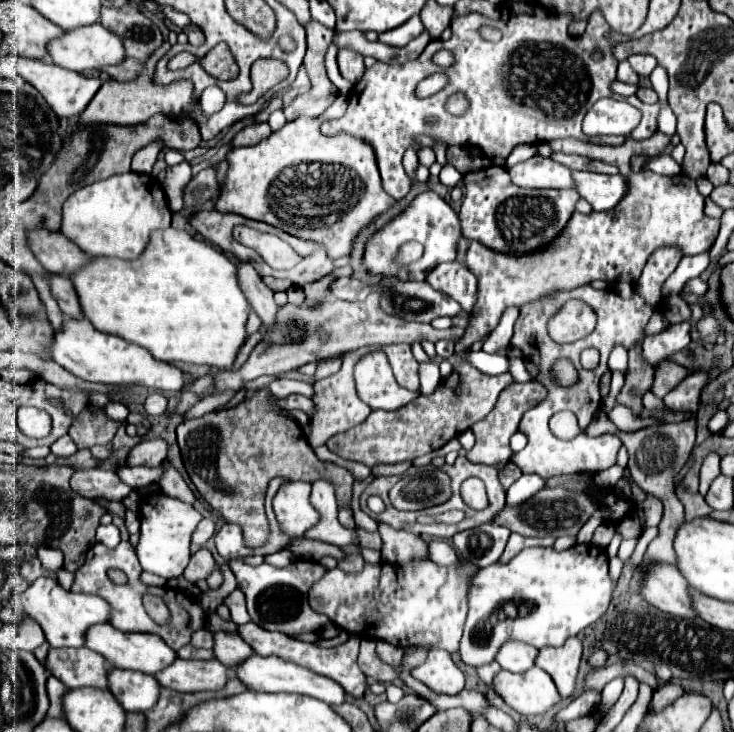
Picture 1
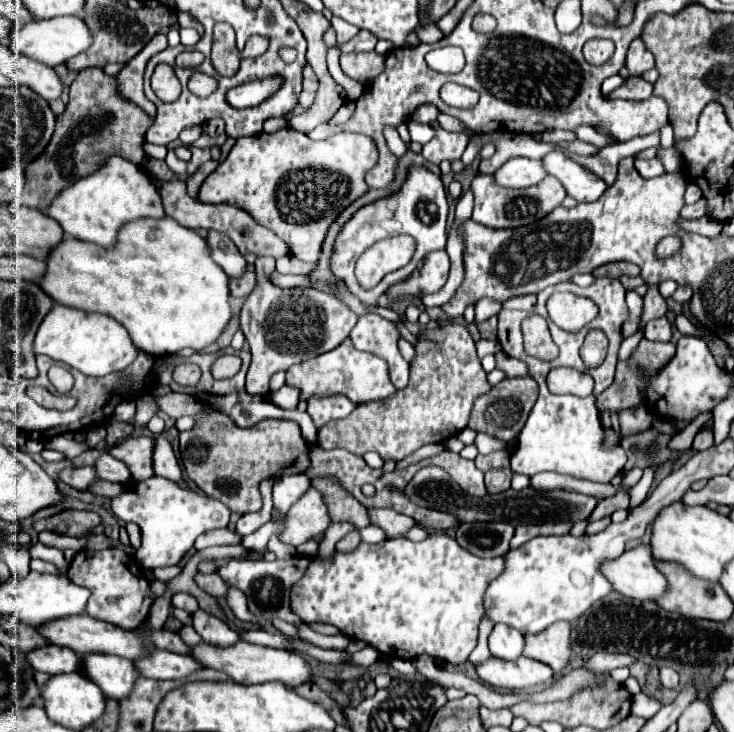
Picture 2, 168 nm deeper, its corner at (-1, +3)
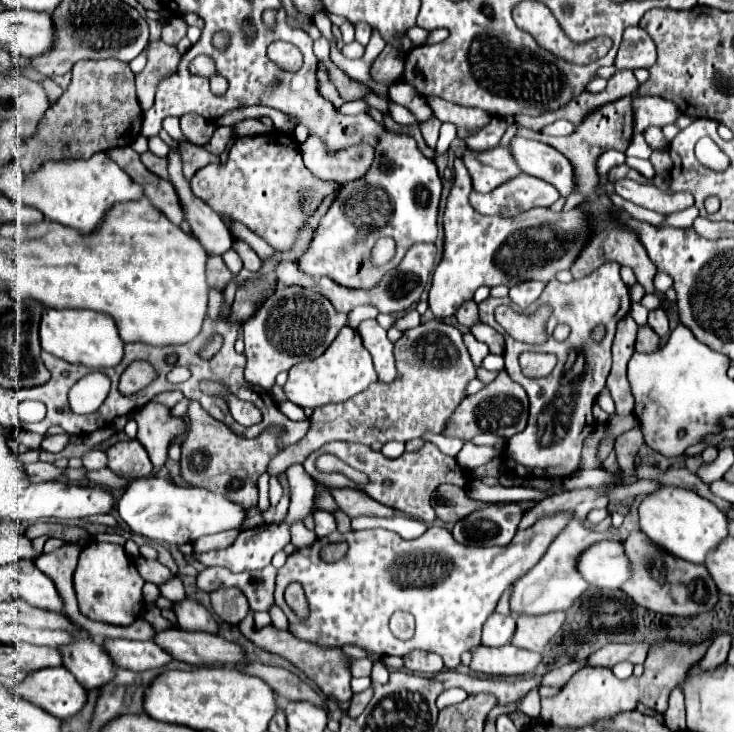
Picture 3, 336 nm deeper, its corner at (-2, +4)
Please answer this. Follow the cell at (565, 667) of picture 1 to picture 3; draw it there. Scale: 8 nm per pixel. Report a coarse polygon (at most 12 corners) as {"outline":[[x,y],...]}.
{"outline":[[564,613],[518,617],[512,645],[542,653]]}

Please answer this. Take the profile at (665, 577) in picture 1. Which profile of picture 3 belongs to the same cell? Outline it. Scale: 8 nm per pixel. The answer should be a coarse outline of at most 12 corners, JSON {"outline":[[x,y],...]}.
{"outline":[[602,541],[578,559],[598,589],[620,589],[632,577],[624,545]]}

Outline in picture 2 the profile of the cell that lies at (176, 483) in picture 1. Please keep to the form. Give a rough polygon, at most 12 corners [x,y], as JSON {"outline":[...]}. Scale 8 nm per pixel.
{"outline":[[155,438],[153,472],[173,482],[181,468],[165,438]]}

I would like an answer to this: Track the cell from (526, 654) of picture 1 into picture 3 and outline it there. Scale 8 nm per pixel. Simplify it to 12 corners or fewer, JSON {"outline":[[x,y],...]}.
{"outline":[[492,613],[482,645],[504,647],[516,631],[514,617]]}

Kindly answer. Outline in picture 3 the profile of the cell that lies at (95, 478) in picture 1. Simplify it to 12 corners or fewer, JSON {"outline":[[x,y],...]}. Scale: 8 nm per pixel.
{"outline":[[26,463],[24,471],[34,483],[56,481],[66,469],[52,463]]}

